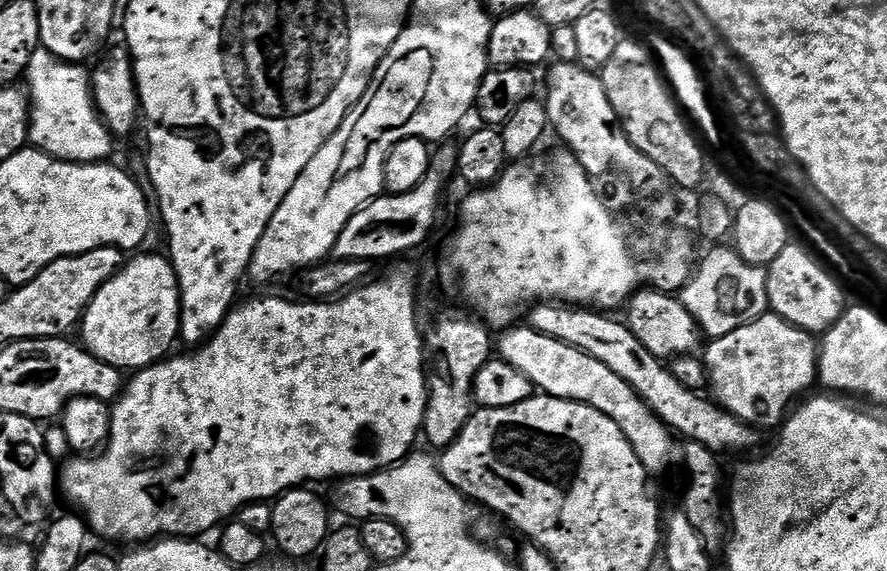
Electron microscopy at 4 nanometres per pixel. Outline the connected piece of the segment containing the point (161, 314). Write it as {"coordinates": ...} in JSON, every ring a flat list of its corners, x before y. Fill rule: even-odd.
{"coordinates":[[144,254,133,255,116,276,106,281,98,294,94,294,78,328,79,339,91,356,121,370,139,370,159,364,173,351,172,343,177,343,180,334,180,287,171,259,164,254,140,255]]}

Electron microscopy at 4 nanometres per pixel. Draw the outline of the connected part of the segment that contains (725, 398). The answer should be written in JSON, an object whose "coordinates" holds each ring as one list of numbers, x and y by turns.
{"coordinates":[[762,315,746,326,738,326,738,330,730,330,730,334,715,337,709,344,712,345,708,349,707,347,703,349,702,359,705,368,708,369,711,395,720,407,747,424,779,425,789,411,788,404,795,405,805,395,803,392,812,383,814,385,817,383,818,344,813,333,803,332,798,326,786,322,778,315]]}

